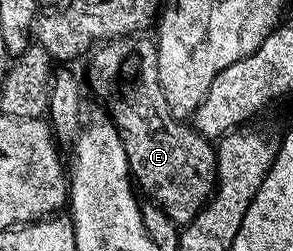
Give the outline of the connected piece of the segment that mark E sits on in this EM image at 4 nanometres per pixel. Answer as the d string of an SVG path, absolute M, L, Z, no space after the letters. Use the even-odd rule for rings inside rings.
M136 34L104 43L98 49L100 52L94 53L91 80L104 106L111 108L115 104L113 123L121 134L131 174L138 187L151 195L148 197L169 214L174 224L186 226L215 191L215 171L219 166L215 160L217 148L194 127L176 120L169 110L165 90L161 90L161 74L157 74L156 41L149 37Z

